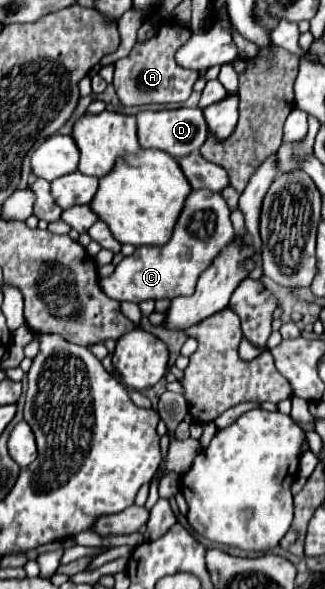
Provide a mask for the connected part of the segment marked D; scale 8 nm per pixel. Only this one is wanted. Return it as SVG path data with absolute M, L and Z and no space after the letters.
M176 108L176 110L142 110L136 114L138 120L138 142L142 148L154 148L170 154L172 158L182 158L206 142L206 122L200 108Z

